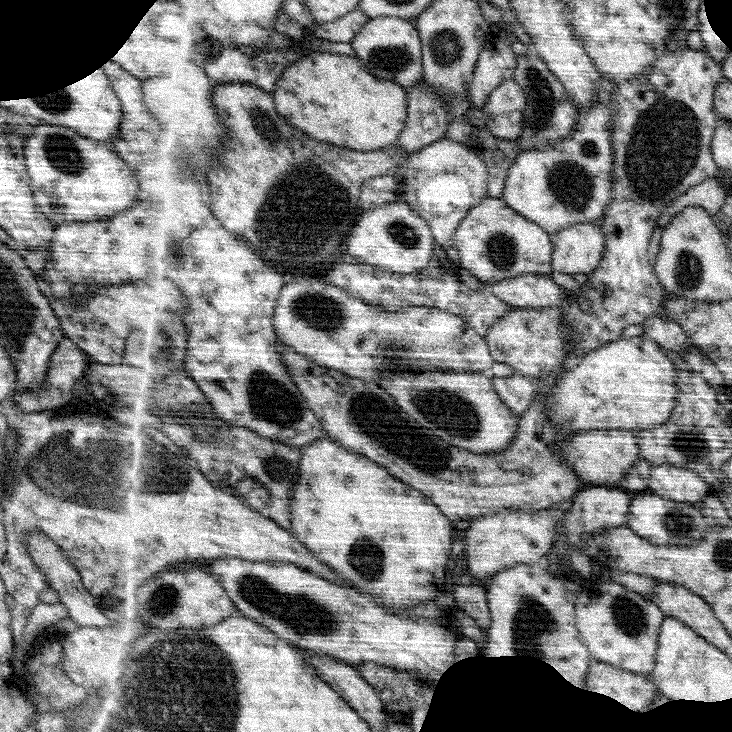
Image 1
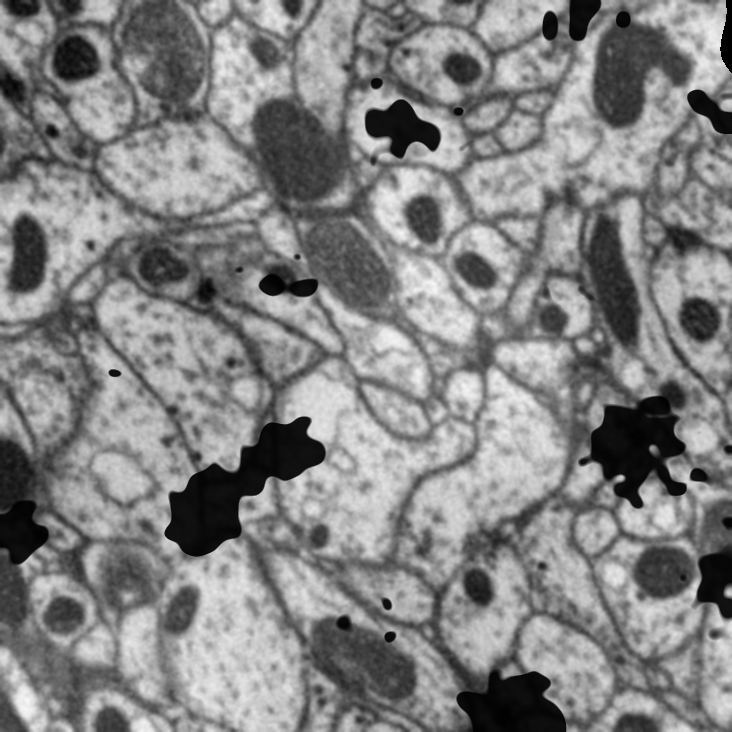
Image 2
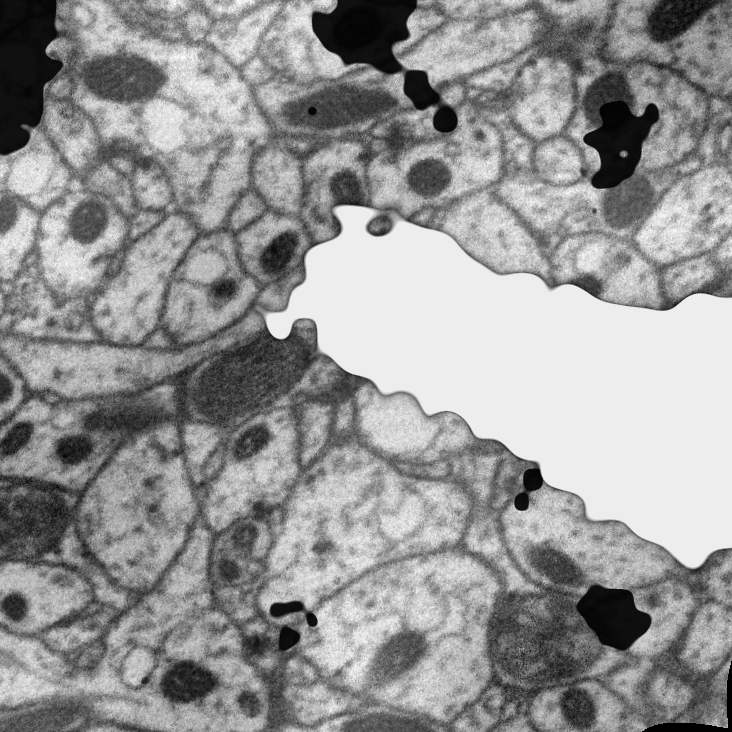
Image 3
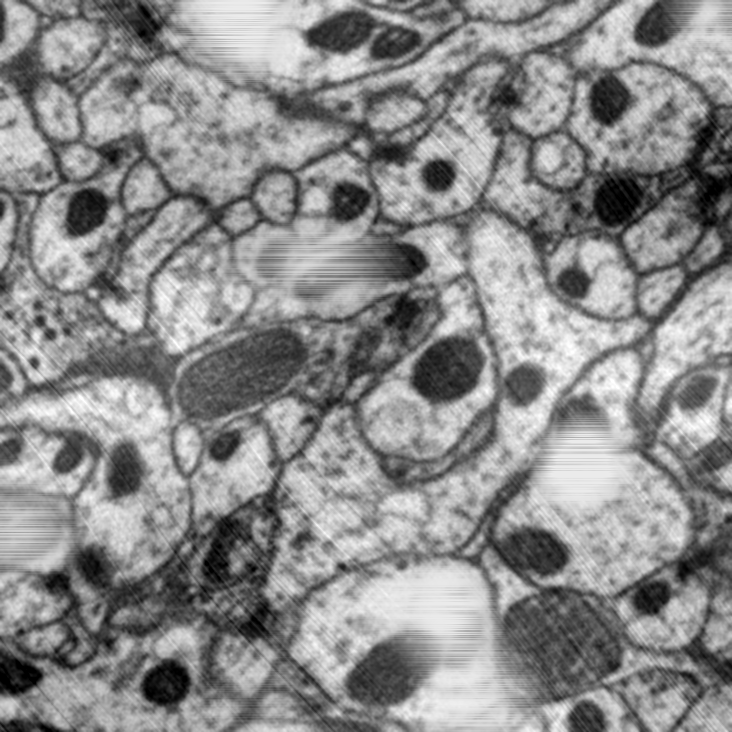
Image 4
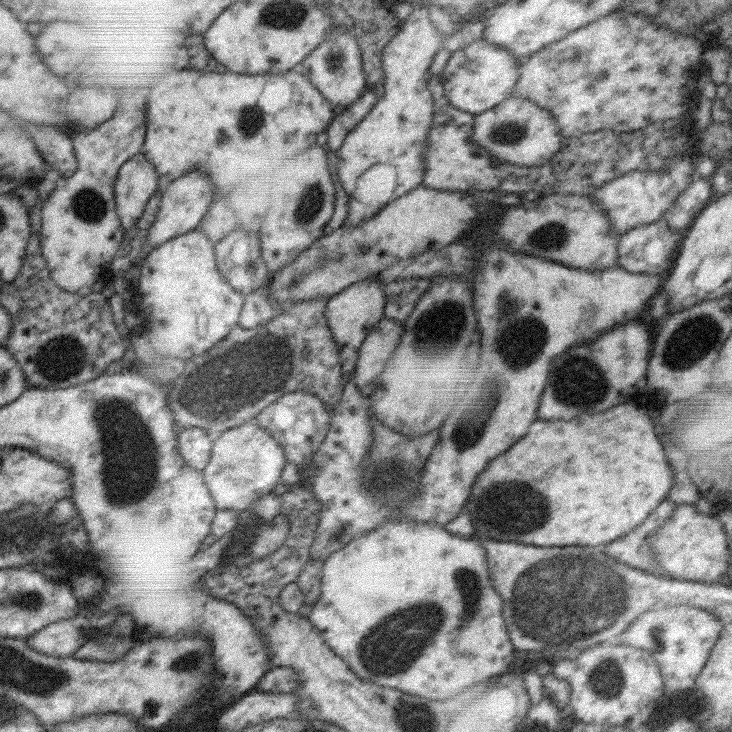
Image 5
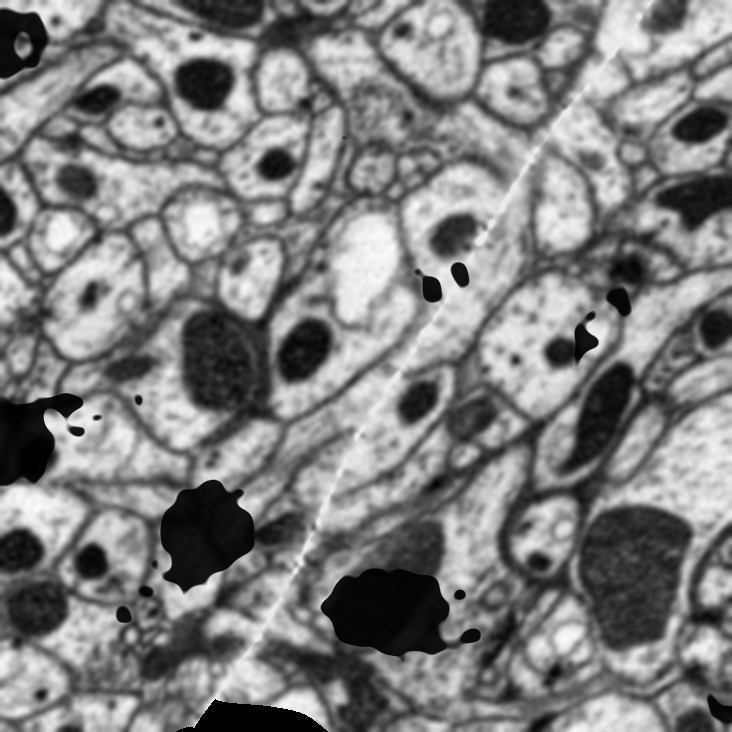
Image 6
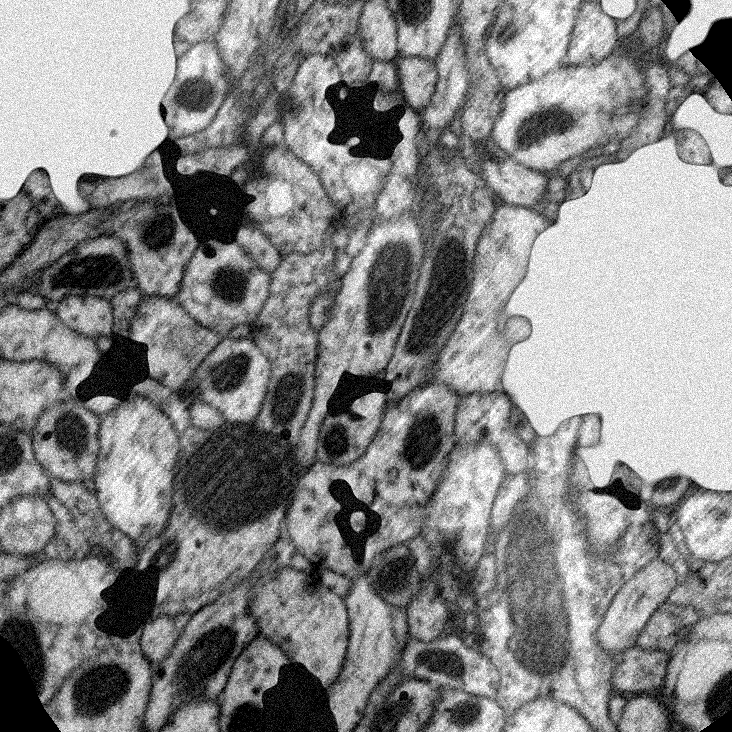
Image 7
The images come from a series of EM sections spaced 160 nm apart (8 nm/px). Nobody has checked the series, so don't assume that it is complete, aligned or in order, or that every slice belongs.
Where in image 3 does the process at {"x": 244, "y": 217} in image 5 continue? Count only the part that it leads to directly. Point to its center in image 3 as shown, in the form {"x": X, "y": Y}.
{"x": 277, "y": 174}

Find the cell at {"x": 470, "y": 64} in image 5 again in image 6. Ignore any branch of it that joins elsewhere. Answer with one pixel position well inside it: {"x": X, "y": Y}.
{"x": 566, "y": 44}

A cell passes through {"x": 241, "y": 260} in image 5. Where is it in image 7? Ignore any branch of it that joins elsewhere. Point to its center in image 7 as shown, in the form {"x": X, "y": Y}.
{"x": 225, "y": 289}

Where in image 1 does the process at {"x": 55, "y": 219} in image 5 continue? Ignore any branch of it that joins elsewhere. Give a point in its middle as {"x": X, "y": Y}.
{"x": 389, "y": 48}

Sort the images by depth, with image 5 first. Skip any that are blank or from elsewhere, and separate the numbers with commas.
5, 4, 3, 2, 7, 1, 6

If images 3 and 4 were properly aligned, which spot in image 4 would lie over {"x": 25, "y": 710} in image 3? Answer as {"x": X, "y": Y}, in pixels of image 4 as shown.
{"x": 11, "y": 719}

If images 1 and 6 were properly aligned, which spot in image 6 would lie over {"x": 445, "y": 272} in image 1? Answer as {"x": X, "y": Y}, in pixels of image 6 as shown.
{"x": 282, "y": 226}

